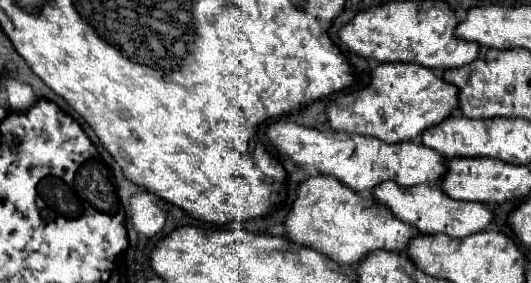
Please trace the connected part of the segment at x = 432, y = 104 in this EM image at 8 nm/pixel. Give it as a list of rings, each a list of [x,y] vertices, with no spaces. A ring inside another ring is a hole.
[[[403,62],[381,63],[369,75],[371,81],[361,91],[343,93],[327,103],[325,115],[329,127],[397,143],[419,137],[425,129],[441,123],[457,109],[457,87],[443,81],[427,67]]]

